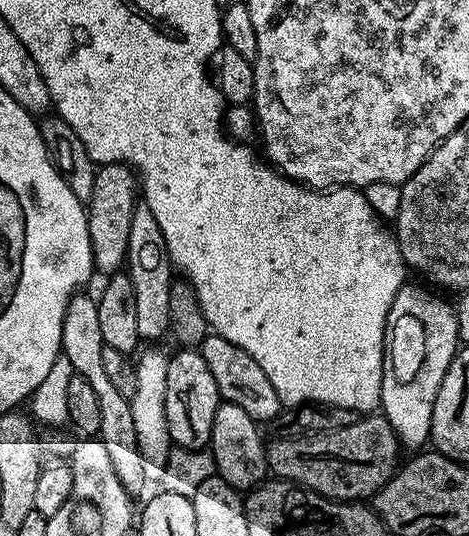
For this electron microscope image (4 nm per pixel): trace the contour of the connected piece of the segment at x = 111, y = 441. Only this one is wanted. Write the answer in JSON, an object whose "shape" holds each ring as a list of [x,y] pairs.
{"shape":[[[79,292],[70,299],[62,325],[61,353],[70,361],[69,369],[75,374],[84,376],[84,380],[92,384],[92,392],[96,392],[96,400],[100,404],[100,432],[97,437],[107,449],[120,484],[129,495],[137,496],[146,486],[148,477],[146,459],[142,457],[136,440],[136,423],[132,421],[130,399],[120,394],[119,389],[112,384],[115,375],[111,371],[106,371],[108,354],[100,336],[98,303],[93,297],[89,298],[86,292]]]}

